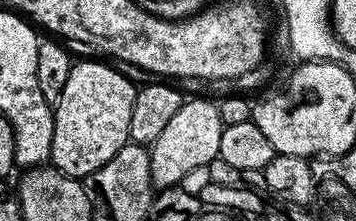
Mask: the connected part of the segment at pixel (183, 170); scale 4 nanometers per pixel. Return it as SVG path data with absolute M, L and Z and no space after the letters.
M188 97L181 108L177 108L177 113L169 119L169 124L157 136L157 140L151 143L151 184L155 188L166 188L186 183L186 178L194 170L202 171L212 160L219 157L221 148L221 132L224 125L219 115L219 107L214 101L206 97Z

